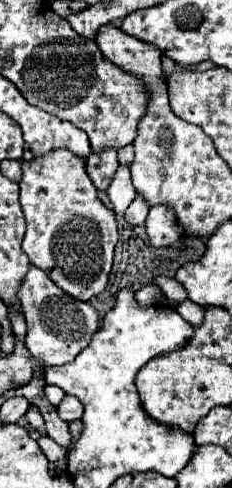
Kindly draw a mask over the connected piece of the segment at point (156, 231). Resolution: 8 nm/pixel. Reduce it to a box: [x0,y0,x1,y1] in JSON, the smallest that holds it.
[146,207,182,247]

